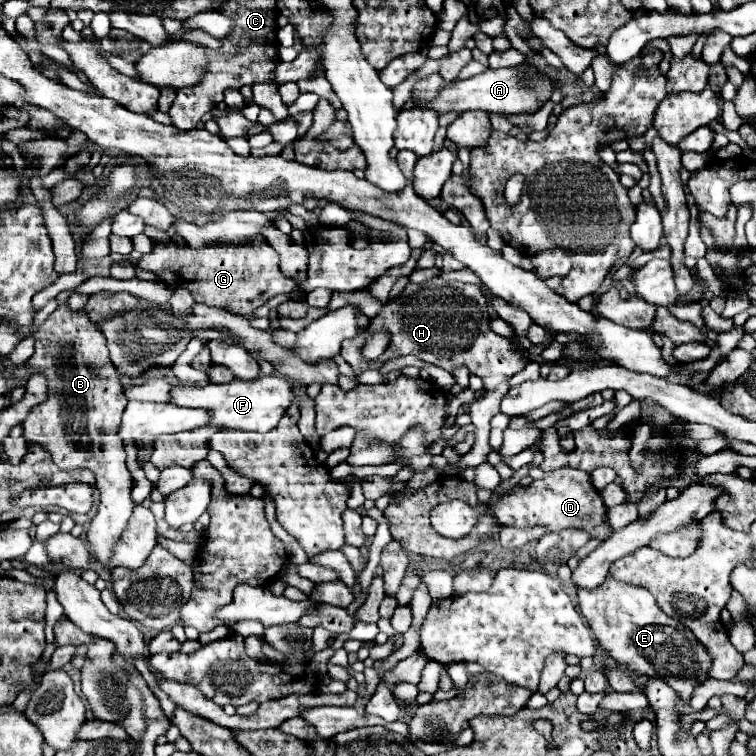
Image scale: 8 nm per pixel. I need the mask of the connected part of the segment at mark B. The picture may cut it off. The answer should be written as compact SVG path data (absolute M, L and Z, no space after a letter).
M60 304L38 328L34 340L36 352L28 360L28 368L30 374L42 374L50 380L50 400L38 404L38 408L26 416L24 436L28 442L46 448L60 470L74 470L74 466L80 466L94 472L102 502L88 528L86 540L94 556L106 566L136 506L130 498L132 476L126 468L126 452L118 436L122 408L126 408L128 400L120 376L108 358L106 338L84 310L70 310L68 304Z

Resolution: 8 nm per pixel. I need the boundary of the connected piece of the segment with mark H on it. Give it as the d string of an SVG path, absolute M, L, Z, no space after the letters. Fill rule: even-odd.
M466 296L464 302L430 302L430 300L410 300L410 302L390 302L386 304L376 318L370 320L368 328L362 330L358 336L354 336L354 340L344 340L342 342L342 358L352 366L354 374L360 374L364 370L372 370L378 368L378 360L376 362L368 362L362 356L362 346L366 344L368 336L380 330L386 330L392 340L390 346L386 348L386 352L380 356L382 362L386 360L394 360L398 356L406 356L406 354L414 354L420 360L422 358L438 358L446 356L446 352L450 352L450 364L442 364L444 370L452 372L458 366L468 366L472 374L480 376L484 380L484 396L469 406L470 418L472 424L476 426L476 442L472 446L472 450L464 456L460 456L460 462L448 462L448 474L456 476L466 468L476 468L478 464L482 464L486 460L486 456L490 454L490 444L488 444L488 434L490 434L490 420L500 412L500 403L502 398L508 392L508 380L520 372L530 360L522 354L520 346L504 336L498 336L490 330L488 320L482 318L478 320L478 328L472 328L472 318L456 318L456 316L442 316L442 314L476 314L474 310L474 302L478 296ZM416 308L416 310L414 310ZM512 362L516 362L516 372L512 372Z

